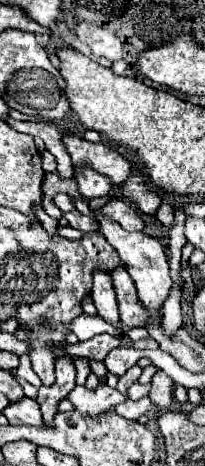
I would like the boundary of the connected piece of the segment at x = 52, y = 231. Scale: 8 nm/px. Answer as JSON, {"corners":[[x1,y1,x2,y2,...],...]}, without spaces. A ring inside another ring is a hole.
{"corners":[[37,205,35,207,35,215,37,215,37,219,41,221,41,225,43,225,43,229,49,233,49,235,57,235,57,219,51,219,43,209,41,209,41,205]]}

